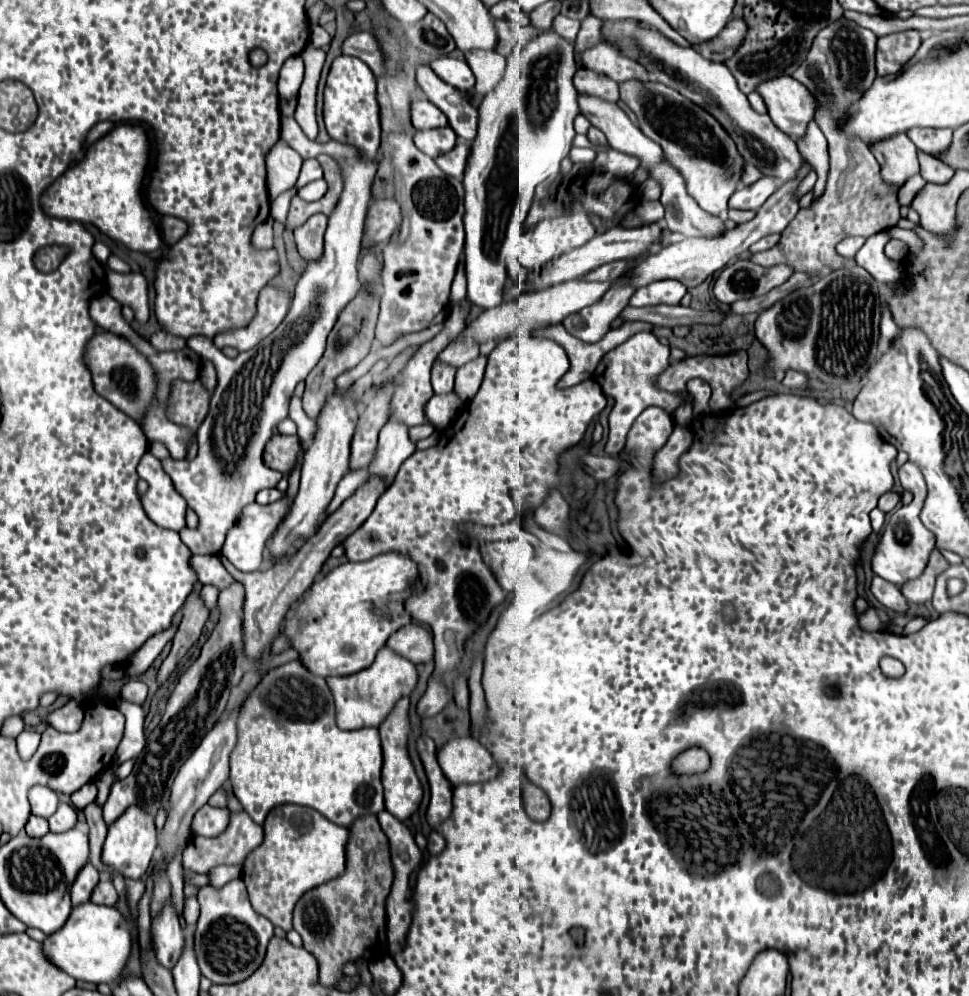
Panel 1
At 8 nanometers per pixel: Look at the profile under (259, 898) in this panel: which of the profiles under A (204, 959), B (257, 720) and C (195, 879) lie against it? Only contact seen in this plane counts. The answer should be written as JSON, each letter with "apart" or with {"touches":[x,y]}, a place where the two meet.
{"A":{"touches":[253,906]},"B":{"touches":[307,807]},"C":"apart"}

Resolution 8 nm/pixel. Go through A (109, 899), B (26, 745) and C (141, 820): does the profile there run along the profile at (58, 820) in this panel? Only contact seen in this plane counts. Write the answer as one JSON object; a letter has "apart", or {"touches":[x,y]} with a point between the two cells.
{"A":"apart","B":"apart","C":"apart"}

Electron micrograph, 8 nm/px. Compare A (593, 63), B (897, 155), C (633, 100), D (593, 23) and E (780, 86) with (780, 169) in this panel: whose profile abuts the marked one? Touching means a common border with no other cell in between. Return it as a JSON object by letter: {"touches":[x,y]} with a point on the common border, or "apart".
{"A":{"touches":[628,56]},"B":"apart","C":{"touches":[705,111]},"D":{"touches":[599,30]},"E":{"touches":[778,127]}}

